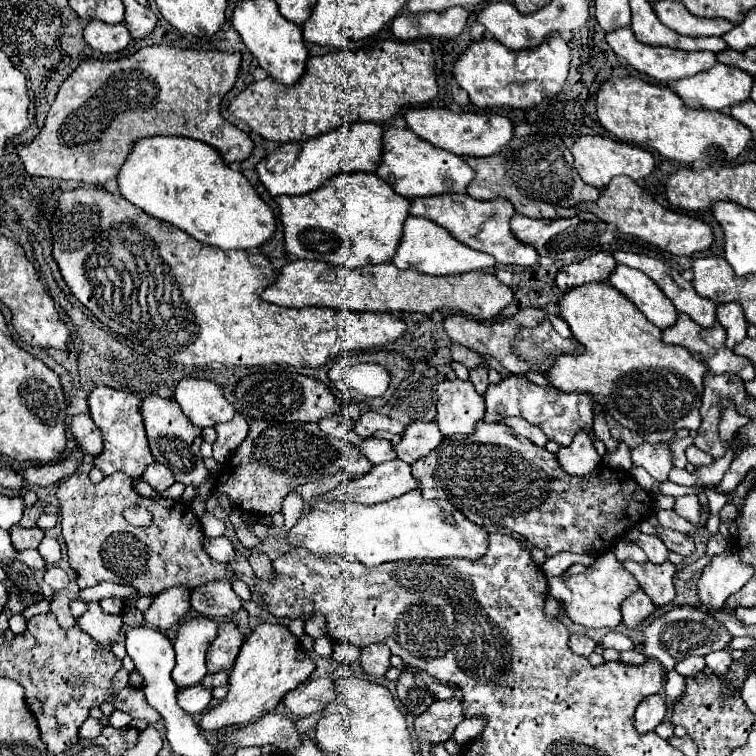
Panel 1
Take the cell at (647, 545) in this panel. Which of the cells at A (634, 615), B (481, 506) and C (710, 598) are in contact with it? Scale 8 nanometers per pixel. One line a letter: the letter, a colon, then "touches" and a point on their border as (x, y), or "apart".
A: apart
B: touches (628, 530)
C: apart

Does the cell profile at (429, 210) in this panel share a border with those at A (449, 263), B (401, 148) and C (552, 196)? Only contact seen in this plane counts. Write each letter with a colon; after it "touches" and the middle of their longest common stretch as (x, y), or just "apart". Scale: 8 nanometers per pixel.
A: touches (455, 237)
B: touches (438, 195)
C: touches (493, 199)

